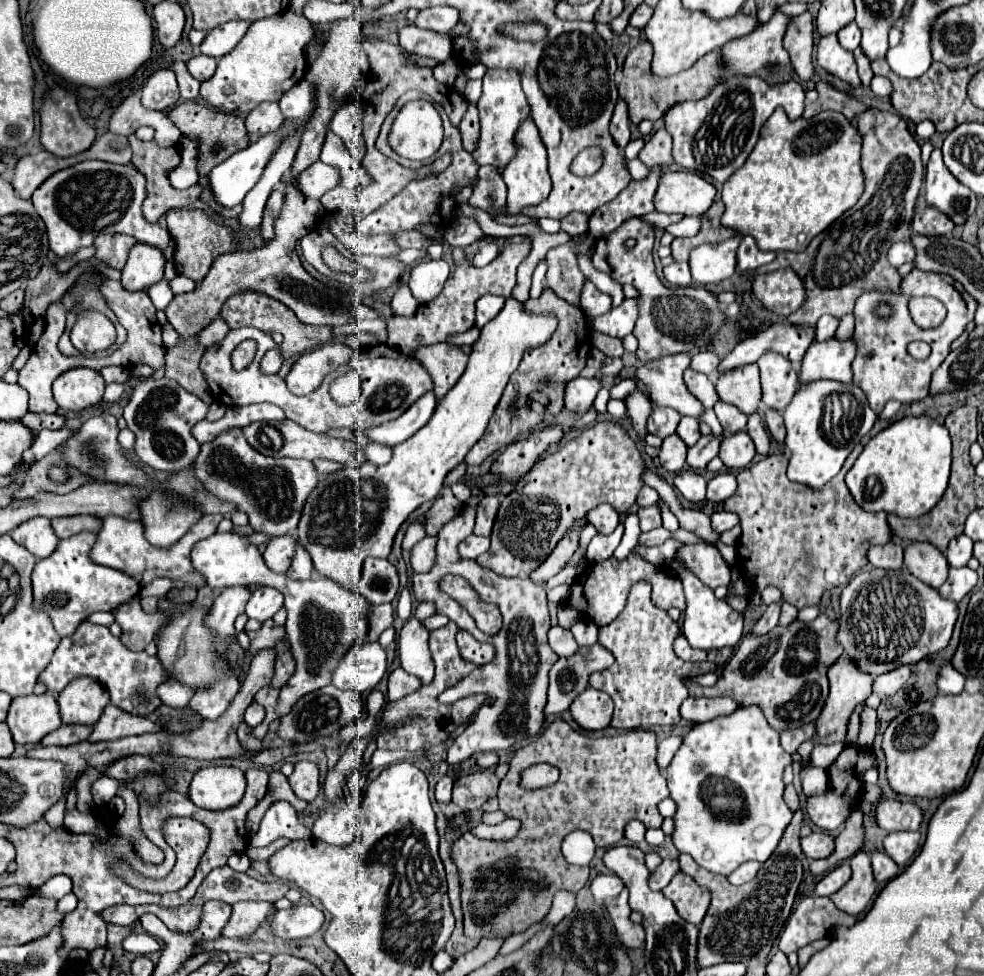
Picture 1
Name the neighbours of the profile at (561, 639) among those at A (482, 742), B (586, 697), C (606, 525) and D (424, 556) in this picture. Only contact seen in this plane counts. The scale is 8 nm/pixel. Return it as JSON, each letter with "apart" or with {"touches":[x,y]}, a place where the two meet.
{"A":{"touches":[549,644]},"B":"apart","C":"apart","D":"apart"}

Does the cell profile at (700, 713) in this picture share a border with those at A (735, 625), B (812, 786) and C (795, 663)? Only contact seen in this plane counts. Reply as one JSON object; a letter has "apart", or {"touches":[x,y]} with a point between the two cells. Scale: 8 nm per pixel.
{"A":"apart","B":"apart","C":{"touches":[717,696]}}

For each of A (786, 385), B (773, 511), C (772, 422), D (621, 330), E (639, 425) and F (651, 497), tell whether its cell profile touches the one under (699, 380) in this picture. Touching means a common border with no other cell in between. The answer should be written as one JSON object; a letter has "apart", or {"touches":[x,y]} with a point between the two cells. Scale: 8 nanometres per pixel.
{"A":"apart","B":"apart","C":"apart","D":"apart","E":"apart","F":"apart"}

